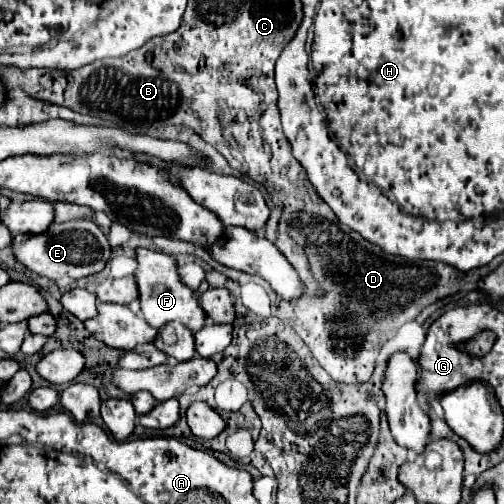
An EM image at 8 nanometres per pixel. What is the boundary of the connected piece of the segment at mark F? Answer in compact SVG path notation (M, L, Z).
M137 250L137 262L139 270L135 274L137 286L139 286L139 300L141 300L141 310L145 314L145 320L149 326L155 330L161 330L169 322L181 322L193 332L201 330L207 324L205 310L201 308L199 300L195 298L195 290L191 290L187 284L181 282L179 272L177 272L177 262L173 256L157 252L157 250Z

